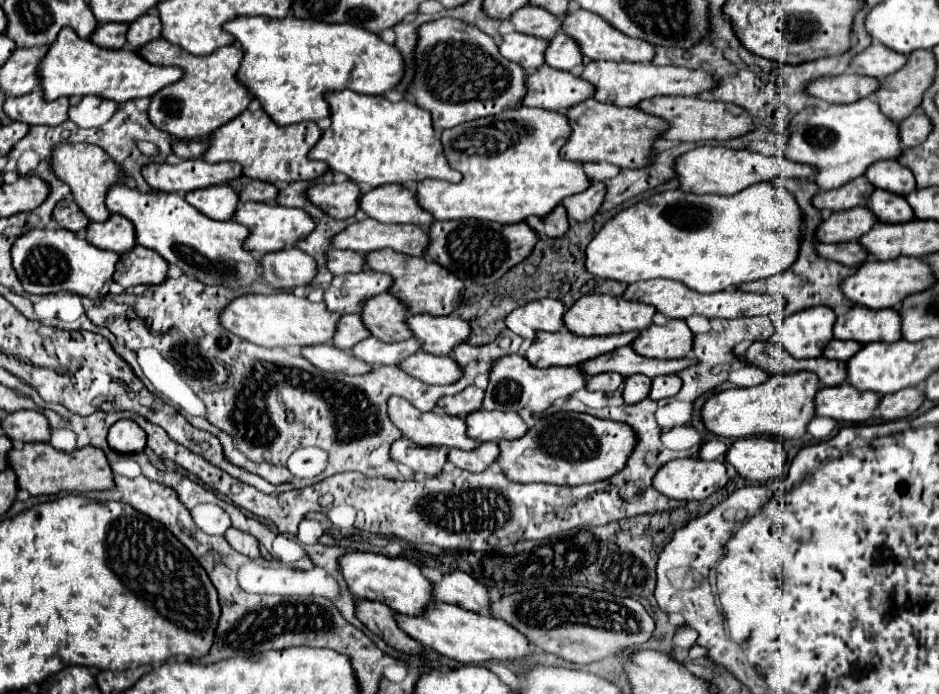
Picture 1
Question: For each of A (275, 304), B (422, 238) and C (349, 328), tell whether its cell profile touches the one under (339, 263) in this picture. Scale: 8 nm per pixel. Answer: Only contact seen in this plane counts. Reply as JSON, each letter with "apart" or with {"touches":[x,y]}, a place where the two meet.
{"A":"apart","B":{"touches":[348,250]},"C":"apart"}

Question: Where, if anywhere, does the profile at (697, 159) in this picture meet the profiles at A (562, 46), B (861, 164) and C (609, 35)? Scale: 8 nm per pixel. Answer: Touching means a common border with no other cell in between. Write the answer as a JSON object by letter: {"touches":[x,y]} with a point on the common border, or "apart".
{"A":"apart","B":{"touches":[800,162]},"C":"apart"}

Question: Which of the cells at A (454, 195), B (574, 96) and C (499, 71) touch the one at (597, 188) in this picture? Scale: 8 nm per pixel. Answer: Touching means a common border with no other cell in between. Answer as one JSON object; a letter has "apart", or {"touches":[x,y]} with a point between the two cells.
{"A":{"touches":[578,193]},"B":"apart","C":"apart"}

